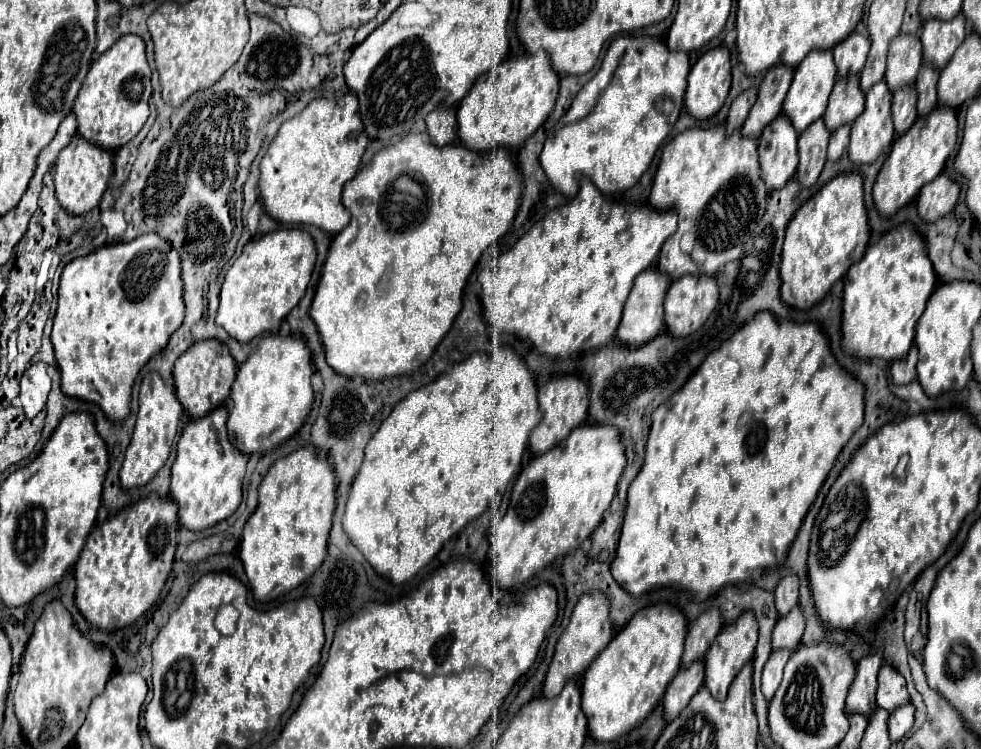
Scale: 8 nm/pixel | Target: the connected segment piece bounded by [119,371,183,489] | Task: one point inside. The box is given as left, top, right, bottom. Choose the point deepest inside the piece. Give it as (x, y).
(159, 409)

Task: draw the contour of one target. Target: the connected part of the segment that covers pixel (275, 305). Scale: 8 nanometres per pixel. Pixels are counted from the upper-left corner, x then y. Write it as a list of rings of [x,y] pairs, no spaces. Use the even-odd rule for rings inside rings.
[[[279,229],[251,239],[225,275],[215,323],[239,343],[271,331],[305,295],[315,259],[315,241],[303,229]]]

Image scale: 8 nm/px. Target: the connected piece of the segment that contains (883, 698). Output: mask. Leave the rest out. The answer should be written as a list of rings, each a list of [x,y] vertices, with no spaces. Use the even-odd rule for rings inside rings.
[[[883,663],[881,671],[879,671],[877,703],[879,703],[879,707],[883,707],[887,711],[893,711],[893,709],[909,703],[905,679],[891,663]]]

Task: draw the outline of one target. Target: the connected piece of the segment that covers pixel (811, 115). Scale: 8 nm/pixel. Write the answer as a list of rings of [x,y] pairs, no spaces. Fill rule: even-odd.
[[[811,51],[795,69],[795,77],[791,83],[791,89],[787,93],[787,99],[783,103],[783,113],[791,119],[793,127],[801,133],[805,131],[815,119],[823,117],[827,109],[827,99],[831,95],[831,89],[837,79],[837,67],[833,63],[831,51]]]

